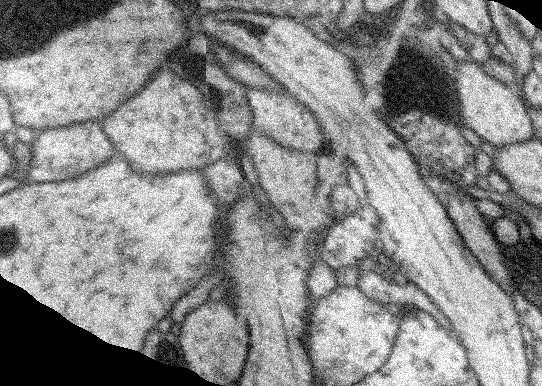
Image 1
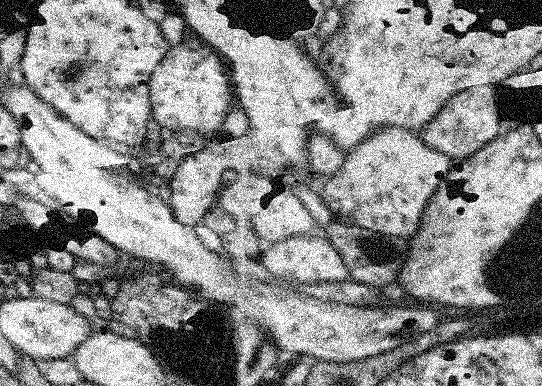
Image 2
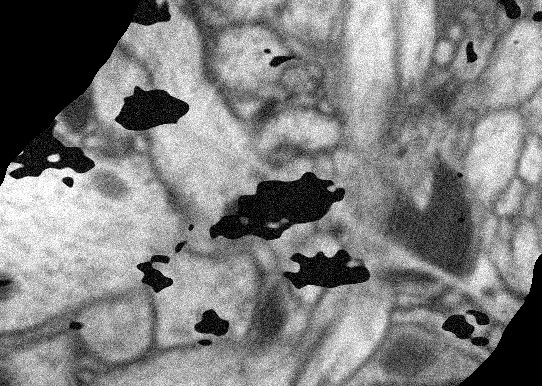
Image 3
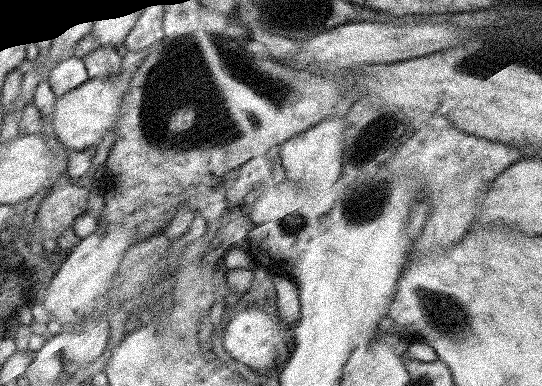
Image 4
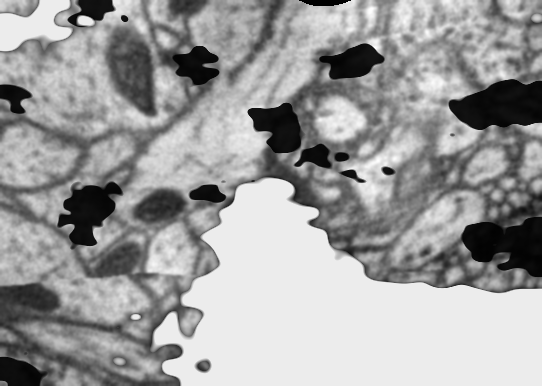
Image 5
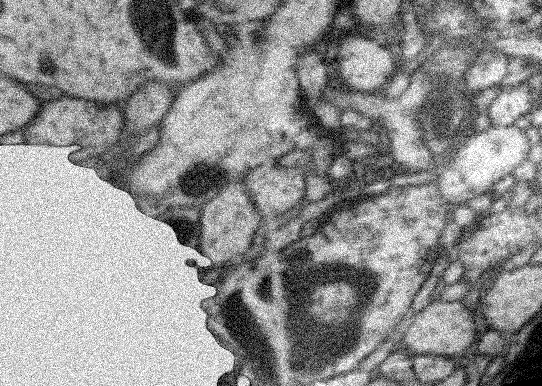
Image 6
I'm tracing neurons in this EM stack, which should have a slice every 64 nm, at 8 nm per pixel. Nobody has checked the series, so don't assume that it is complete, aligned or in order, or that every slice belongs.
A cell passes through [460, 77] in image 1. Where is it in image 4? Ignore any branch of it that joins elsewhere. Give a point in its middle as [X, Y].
[78, 119]

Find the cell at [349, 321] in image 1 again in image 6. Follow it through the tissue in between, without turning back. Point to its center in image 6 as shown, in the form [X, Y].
[366, 65]

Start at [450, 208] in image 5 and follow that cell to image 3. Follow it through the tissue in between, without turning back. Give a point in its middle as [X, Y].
[418, 46]

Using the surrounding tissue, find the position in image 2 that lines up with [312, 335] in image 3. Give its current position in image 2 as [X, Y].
[368, 297]

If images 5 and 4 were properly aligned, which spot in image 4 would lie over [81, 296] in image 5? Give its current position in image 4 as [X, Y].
[431, 81]

